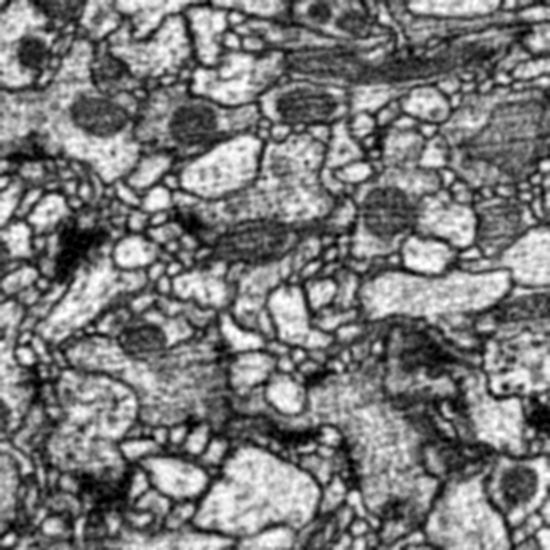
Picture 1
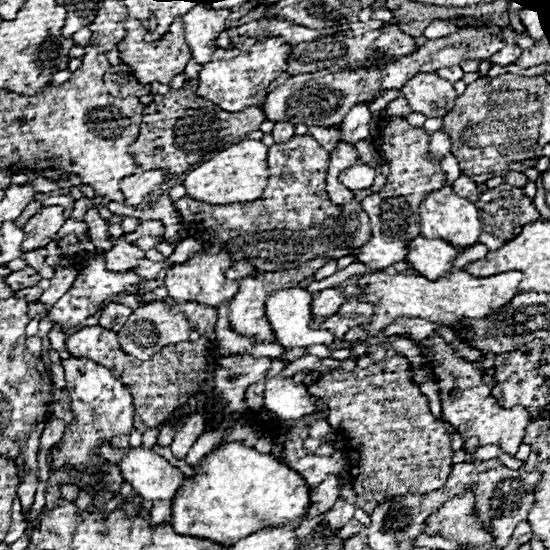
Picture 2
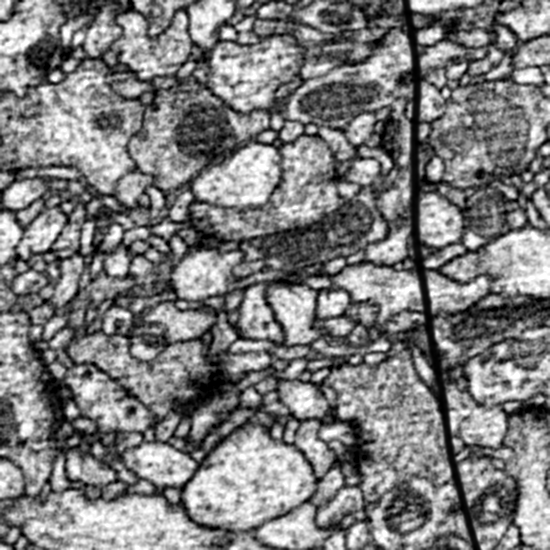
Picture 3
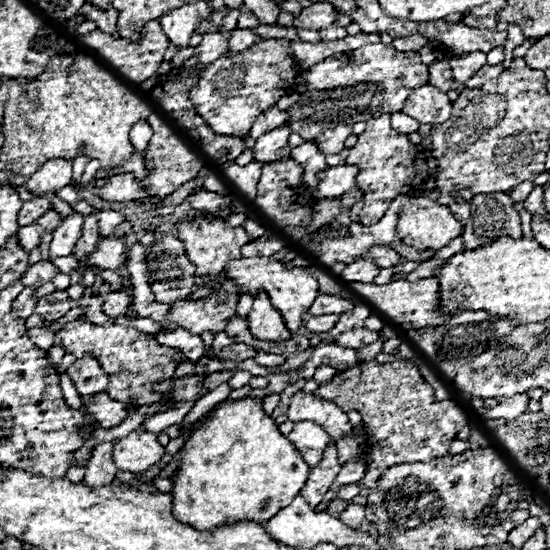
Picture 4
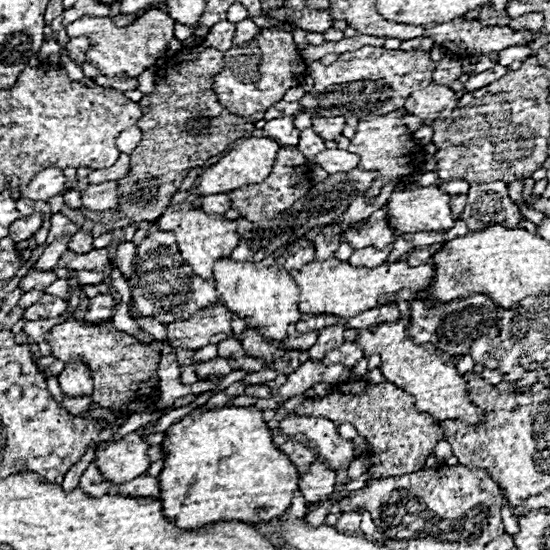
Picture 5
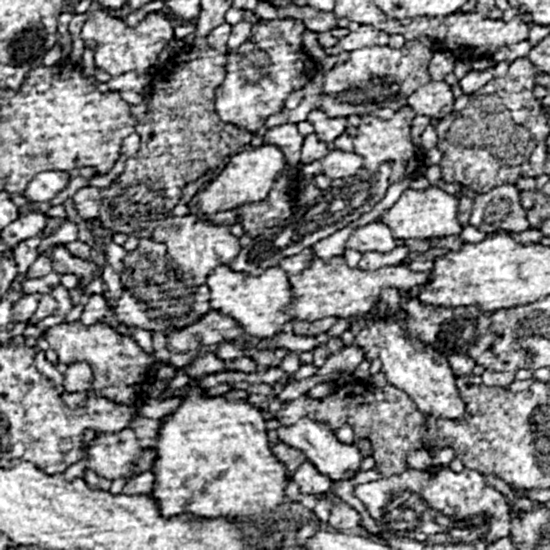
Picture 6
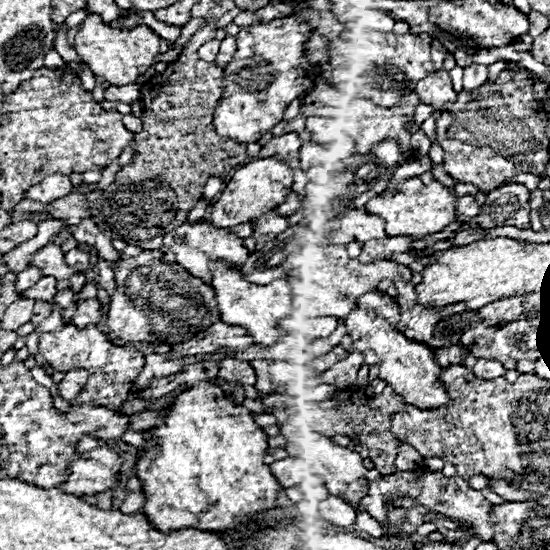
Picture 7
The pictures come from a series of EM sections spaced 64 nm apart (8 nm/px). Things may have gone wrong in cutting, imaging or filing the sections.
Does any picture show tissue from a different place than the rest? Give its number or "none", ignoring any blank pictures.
none

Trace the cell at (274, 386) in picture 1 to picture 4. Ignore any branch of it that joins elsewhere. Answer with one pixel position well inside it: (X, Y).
(304, 407)

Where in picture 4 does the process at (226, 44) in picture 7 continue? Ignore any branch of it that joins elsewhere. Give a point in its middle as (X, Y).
(240, 40)

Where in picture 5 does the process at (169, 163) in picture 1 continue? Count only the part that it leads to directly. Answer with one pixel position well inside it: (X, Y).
(96, 197)

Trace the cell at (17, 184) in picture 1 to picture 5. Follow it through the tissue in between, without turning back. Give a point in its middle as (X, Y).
(49, 183)

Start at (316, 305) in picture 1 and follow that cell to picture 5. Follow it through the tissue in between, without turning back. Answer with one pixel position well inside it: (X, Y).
(307, 323)

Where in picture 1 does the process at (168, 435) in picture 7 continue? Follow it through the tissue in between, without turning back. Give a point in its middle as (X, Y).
(258, 489)

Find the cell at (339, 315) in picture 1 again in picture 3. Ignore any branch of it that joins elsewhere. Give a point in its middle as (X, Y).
(340, 327)

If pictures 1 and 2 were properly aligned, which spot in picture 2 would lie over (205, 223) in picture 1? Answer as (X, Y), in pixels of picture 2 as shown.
(205, 228)

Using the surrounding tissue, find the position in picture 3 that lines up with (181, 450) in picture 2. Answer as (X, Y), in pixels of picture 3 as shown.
(195, 441)

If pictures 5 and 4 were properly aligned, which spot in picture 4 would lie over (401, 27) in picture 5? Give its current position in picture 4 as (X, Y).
(397, 26)

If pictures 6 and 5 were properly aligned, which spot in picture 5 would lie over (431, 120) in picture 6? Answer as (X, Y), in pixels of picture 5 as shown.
(428, 120)

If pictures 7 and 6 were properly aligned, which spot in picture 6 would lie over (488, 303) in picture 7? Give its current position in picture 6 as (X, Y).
(492, 310)

